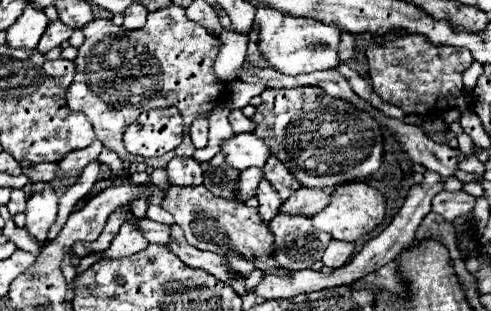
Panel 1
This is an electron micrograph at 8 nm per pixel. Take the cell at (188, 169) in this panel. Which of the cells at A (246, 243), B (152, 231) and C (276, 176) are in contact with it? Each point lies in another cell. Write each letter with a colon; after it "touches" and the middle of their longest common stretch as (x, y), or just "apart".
A: touches (186, 186)
B: apart
C: apart

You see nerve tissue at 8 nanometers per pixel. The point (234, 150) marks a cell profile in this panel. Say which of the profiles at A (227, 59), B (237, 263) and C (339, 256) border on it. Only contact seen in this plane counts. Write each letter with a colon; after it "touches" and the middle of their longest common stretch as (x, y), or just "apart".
A: apart
B: apart
C: apart

